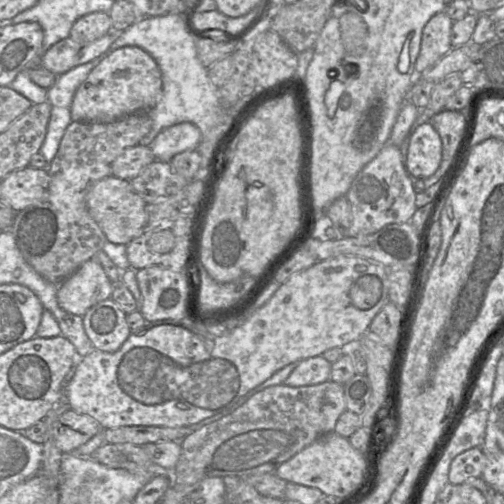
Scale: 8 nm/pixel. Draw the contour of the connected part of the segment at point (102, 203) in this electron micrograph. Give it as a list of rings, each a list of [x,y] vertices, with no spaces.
[[[109,176],[95,182],[86,194],[86,205],[91,217],[103,231],[108,242],[127,245],[144,232],[149,224],[146,202],[133,189],[130,181]]]

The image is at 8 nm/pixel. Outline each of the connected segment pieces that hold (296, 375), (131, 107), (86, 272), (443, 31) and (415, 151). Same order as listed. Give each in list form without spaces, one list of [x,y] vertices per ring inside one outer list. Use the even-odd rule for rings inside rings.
[[[322,355],[301,360],[284,384],[293,387],[316,385],[330,380],[332,363]]]
[[[139,47],[117,49],[101,61],[78,87],[71,103],[72,121],[112,122],[151,110],[162,95],[162,75],[154,58]]]
[[[93,258],[85,261],[57,289],[59,306],[74,315],[83,316],[97,303],[111,298],[112,282]]]
[[[445,11],[435,14],[426,23],[422,30],[415,72],[421,73],[450,52],[452,49],[450,36],[453,23]]]
[[[429,122],[416,129],[411,127],[404,162],[408,174],[416,179],[429,178],[438,170],[441,160],[442,142],[434,127]]]

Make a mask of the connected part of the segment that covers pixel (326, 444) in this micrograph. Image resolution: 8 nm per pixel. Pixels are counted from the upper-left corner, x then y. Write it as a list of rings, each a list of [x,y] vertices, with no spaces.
[[[335,431],[319,436],[289,460],[282,463],[275,474],[290,483],[313,487],[326,496],[342,498],[362,481],[366,467],[364,453],[355,449],[348,438]]]

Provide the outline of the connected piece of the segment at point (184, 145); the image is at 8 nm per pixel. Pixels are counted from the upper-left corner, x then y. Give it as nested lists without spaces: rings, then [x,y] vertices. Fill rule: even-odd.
[[[181,122],[160,131],[149,144],[157,161],[169,162],[176,154],[195,149],[202,139],[193,123]]]

